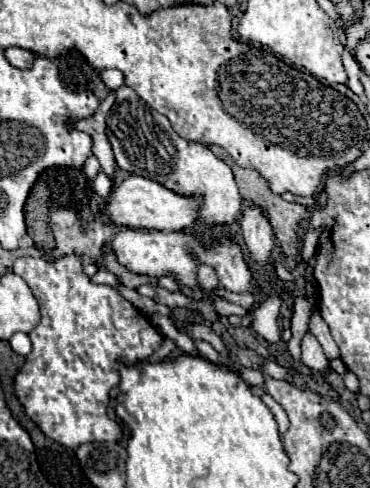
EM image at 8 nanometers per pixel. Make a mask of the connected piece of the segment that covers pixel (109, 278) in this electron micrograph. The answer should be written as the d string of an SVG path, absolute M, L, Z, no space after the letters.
M98 268L98 272L90 280L96 282L96 284L108 284L108 286L114 286L114 288L118 286L118 278L106 268Z

